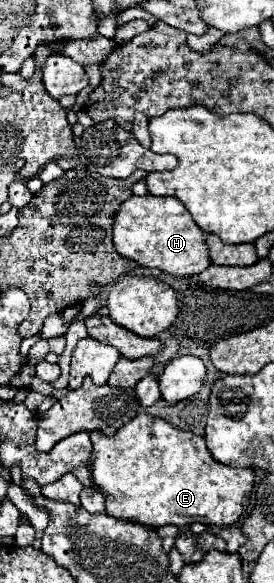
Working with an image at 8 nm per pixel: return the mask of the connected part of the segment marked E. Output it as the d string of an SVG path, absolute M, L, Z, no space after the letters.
M150 414L134 416L114 436L104 436L100 430L92 430L90 440L94 444L90 458L92 480L94 486L104 492L106 512L114 518L124 518L152 528L166 524L186 526L194 522L225 528L238 522L244 512L244 504L254 488L254 468L234 468L216 462L208 452L202 436L180 430L170 422Z

